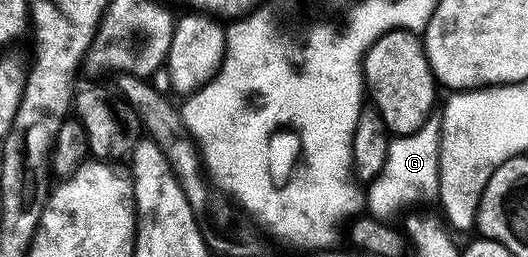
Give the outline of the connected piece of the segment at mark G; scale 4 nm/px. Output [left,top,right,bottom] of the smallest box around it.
[366,114,440,220]

